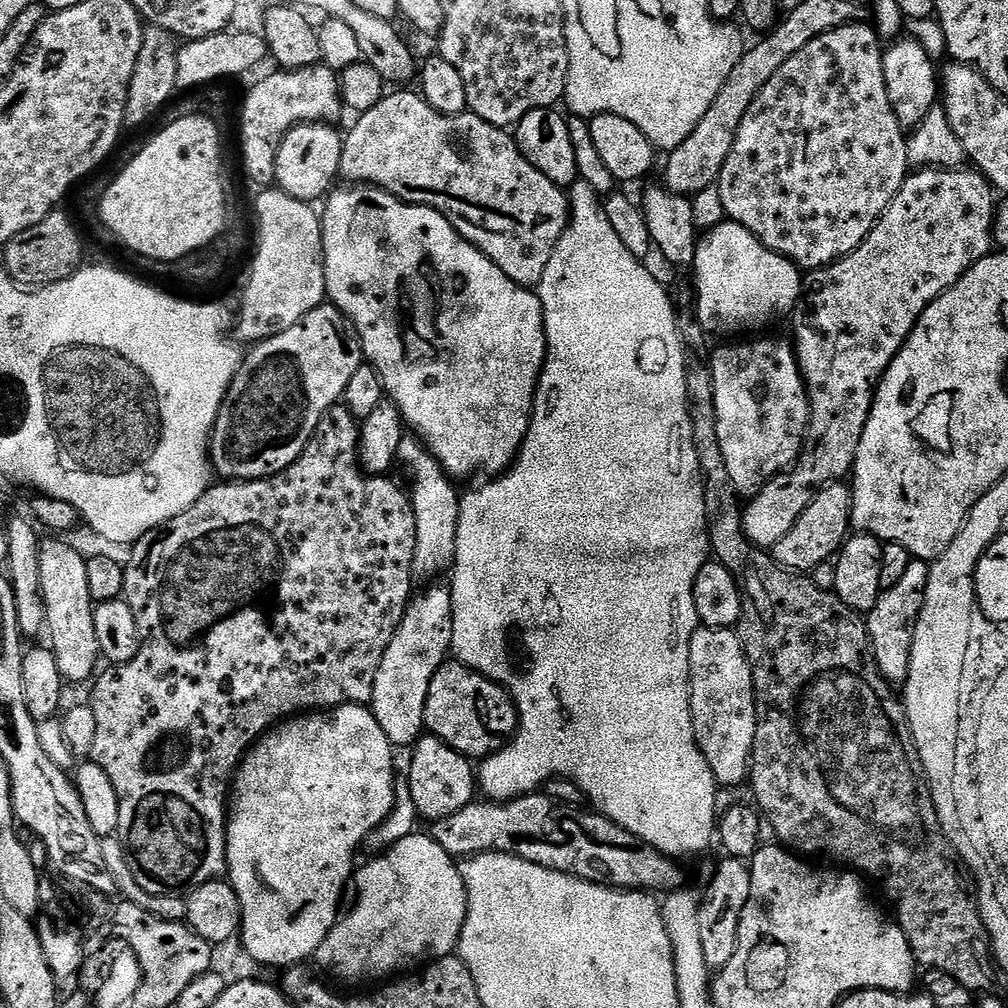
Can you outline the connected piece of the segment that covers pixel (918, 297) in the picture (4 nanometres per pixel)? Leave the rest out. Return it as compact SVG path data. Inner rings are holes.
M964 166L926 167L913 171L904 179L902 190L894 202L890 202L880 221L872 227L871 234L857 246L855 252L827 268L807 273L808 289L803 293L802 303L795 313L794 347L804 384L808 387L812 419L808 421L808 434L804 437L804 449L799 460L747 501L744 533L756 547L770 550L782 542L782 538L790 534L794 522L798 522L802 510L806 510L808 503L816 498L816 493L830 483L843 481L851 473L852 463L858 454L858 442L862 442L862 430L866 430L872 409L874 386L879 385L884 372L904 347L921 314L947 288L953 288L977 260L993 251L998 207L997 201L992 201L994 189L980 171L967 172L966 169Z

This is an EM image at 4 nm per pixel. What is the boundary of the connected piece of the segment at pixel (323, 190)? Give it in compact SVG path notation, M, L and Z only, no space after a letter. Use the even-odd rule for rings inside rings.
M328 122L299 124L285 134L276 155L275 187L290 194L290 198L309 202L323 201L333 191L340 176L344 136L332 128Z

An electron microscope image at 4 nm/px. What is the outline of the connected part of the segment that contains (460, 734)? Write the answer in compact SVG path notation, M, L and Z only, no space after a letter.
M445 662L430 682L430 694L426 694L425 729L442 742L446 742L454 750L469 758L485 758L502 750L505 744L516 734L520 726L520 712L512 701L512 695L500 684L483 676L472 668L459 662Z

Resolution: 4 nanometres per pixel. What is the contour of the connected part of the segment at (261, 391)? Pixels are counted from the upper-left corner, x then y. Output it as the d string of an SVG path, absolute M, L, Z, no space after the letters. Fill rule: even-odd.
M325 302L321 304L319 308L310 310L310 314L306 314L306 318L294 322L294 326L290 326L286 330L282 330L270 338L266 338L265 340L251 345L247 351L246 355L241 359L240 369L234 374L232 384L228 387L228 393L222 402L220 413L212 427L210 459L215 475L223 478L225 481L260 480L264 476L273 476L276 472L281 472L282 470L289 468L289 466L306 450L306 446L310 442L310 438L314 434L318 422L322 422L322 414L326 414L326 410L330 410L330 406L334 406L343 401L346 382L350 382L354 370L358 370L358 366L365 363L364 352L360 348L360 336L357 334L356 328L348 321L347 316L331 302Z

